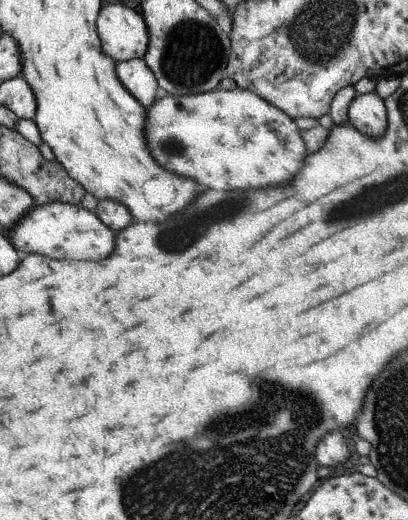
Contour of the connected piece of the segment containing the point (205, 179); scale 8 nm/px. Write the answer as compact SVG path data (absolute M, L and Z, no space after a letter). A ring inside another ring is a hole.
M240 87L227 89L211 89L210 91L199 94L188 95L166 95L163 98L154 100L149 108L145 109L145 144L147 150L151 150L151 156L155 158L155 162L167 170L173 172L177 176L189 178L199 186L205 186L205 190L247 190L247 188L265 188L269 186L277 186L285 180L285 184L293 178L293 174L299 170L299 160L303 162L303 157L307 154L302 138L300 137L300 130L297 128L293 120L286 114L283 114L278 108L263 100L259 95L243 90Z

